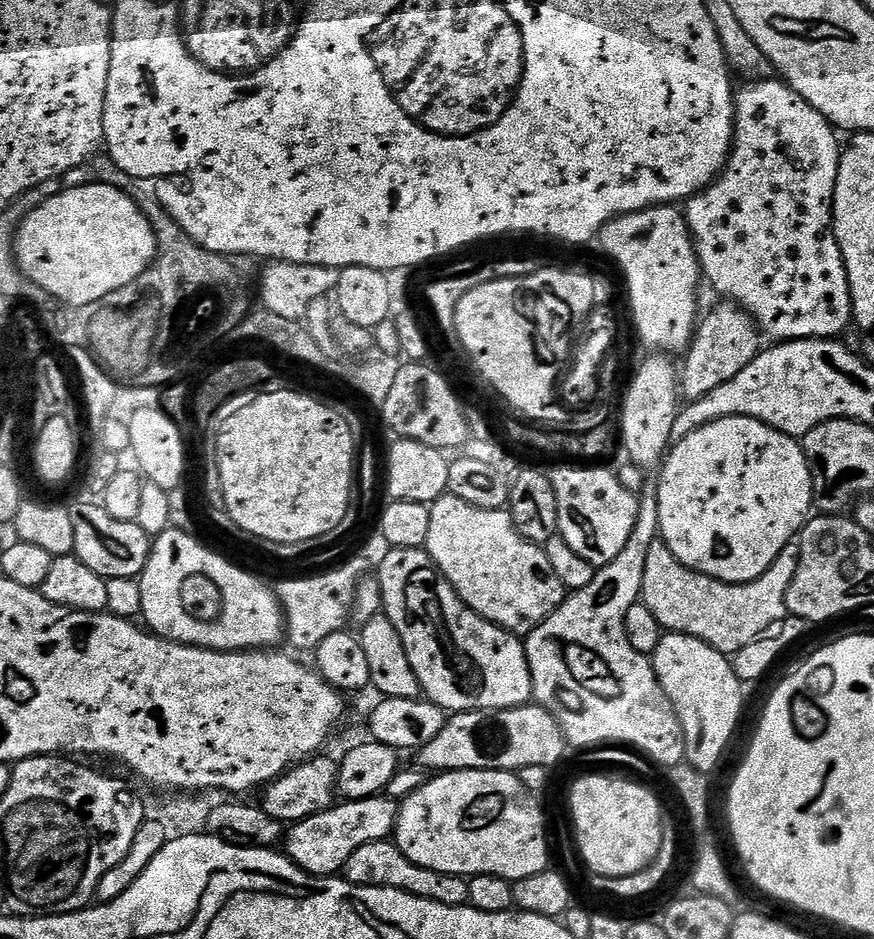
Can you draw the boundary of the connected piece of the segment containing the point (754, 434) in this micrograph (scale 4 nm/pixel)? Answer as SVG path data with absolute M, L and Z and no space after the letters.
M727 416L718 418L701 428L695 428L686 438L675 441L669 447L662 463L659 465L660 481L656 484L656 524L660 527L659 539L663 540L666 547L672 551L674 558L682 562L686 567L709 576L715 580L721 580L727 584L749 584L751 580L757 580L765 576L772 564L778 558L781 550L789 547L797 539L798 533L809 519L812 508L812 488L814 481L812 472L808 468L808 459L804 453L801 441L795 436L787 436L754 418L745 416Z

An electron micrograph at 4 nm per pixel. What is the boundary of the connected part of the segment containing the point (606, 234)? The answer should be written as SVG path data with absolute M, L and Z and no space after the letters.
M657 206L646 208L642 212L627 212L624 216L618 216L615 220L609 220L598 233L598 244L604 247L604 252L620 267L620 272L624 275L624 288L628 291L628 308L632 311L632 324L636 327L636 336L645 344L648 350L663 350L665 353L673 354L679 350L687 349L698 323L698 312L696 316L696 283L701 283L702 273L700 262L696 259L696 245L692 242L692 233L688 230L688 222L683 211L680 212L676 206Z

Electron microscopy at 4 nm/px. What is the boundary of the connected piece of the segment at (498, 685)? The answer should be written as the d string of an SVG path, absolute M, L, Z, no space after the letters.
M459 608L458 640L468 654L472 654L486 678L486 688L474 696L474 710L490 712L501 708L521 708L532 700L532 675L524 650L524 640L517 633L499 628L480 617L473 608Z

